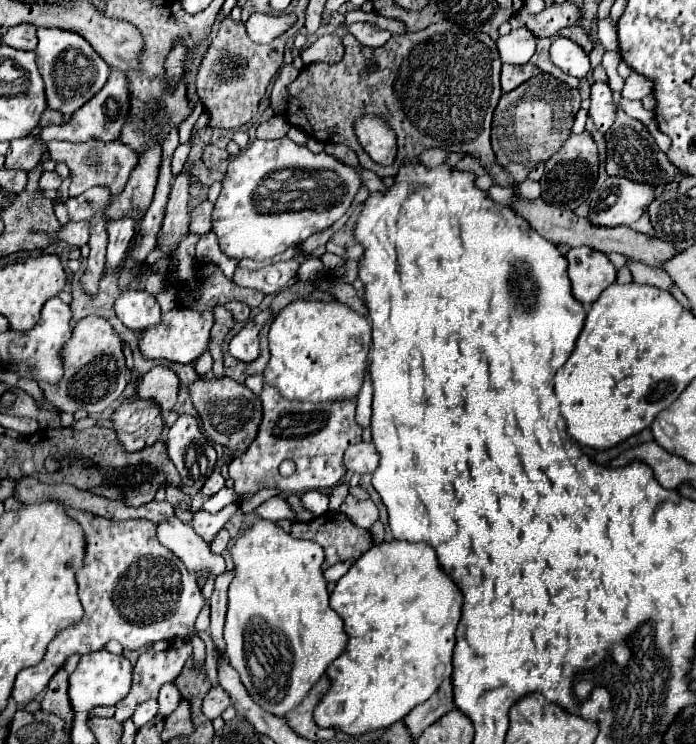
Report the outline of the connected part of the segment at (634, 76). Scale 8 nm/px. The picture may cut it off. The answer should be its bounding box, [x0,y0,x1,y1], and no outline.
[621,71,652,99]

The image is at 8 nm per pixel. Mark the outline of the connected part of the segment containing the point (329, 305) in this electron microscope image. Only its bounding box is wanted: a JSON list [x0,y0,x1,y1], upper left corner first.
[264,299,372,403]

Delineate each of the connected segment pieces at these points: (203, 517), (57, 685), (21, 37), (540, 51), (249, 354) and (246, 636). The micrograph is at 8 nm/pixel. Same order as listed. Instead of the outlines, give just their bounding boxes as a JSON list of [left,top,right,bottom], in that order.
[[192,505,236,543],[42,669,72,725],[2,25,36,51],[530,38,579,89],[228,311,270,363],[224,519,348,717]]

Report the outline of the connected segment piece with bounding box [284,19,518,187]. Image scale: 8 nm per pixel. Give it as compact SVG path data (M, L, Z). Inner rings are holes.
M444 19L430 29L418 31L418 33L406 33L392 37L384 47L372 49L360 45L350 33L342 37L344 45L344 57L338 63L310 63L306 69L300 71L300 75L288 85L288 101L284 115L290 125L304 129L312 139L320 143L344 143L350 149L356 151L360 167L374 171L378 177L390 177L396 175L398 169L404 163L414 161L418 153L426 149L444 149L446 153L464 153L472 155L482 163L482 167L488 171L488 175L494 179L500 187L516 187L518 183L512 179L512 175L498 165L494 151L490 147L490 123L492 123L492 111L498 105L498 99L502 97L500 91L500 57L496 51L496 43L486 35L478 31L462 29L460 25ZM374 63L376 71L368 71L368 65ZM364 113L380 115L388 121L388 125L398 135L398 155L392 167L382 167L374 163L368 153L360 147L356 135L352 135L352 123L356 117Z

